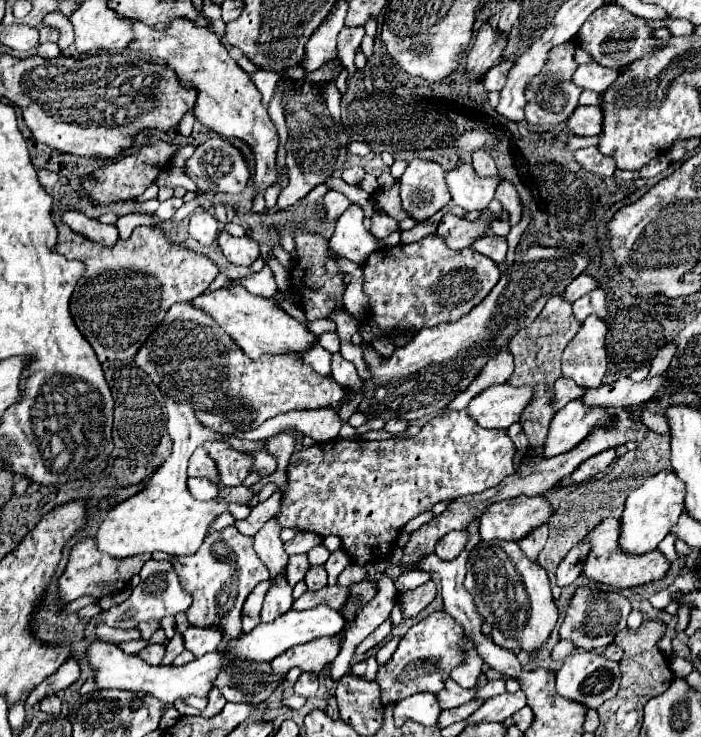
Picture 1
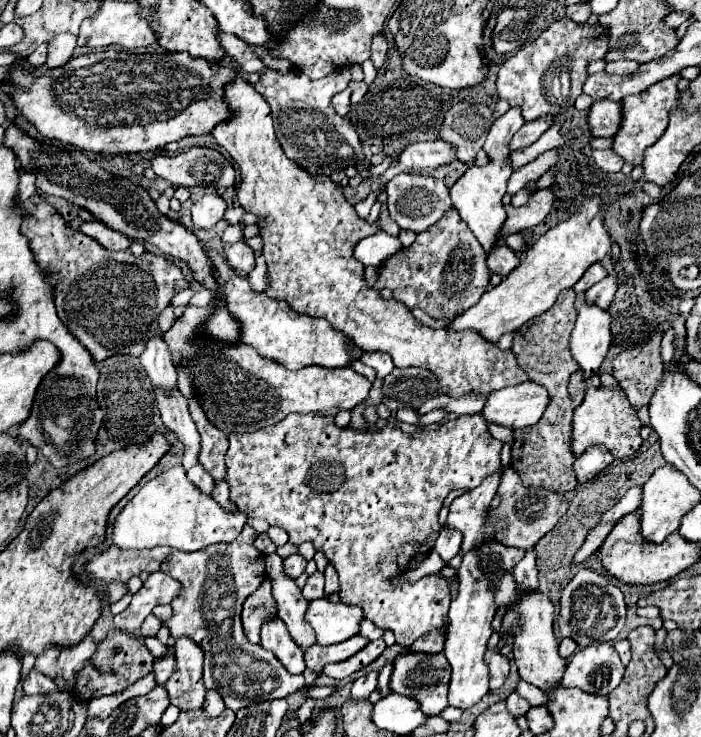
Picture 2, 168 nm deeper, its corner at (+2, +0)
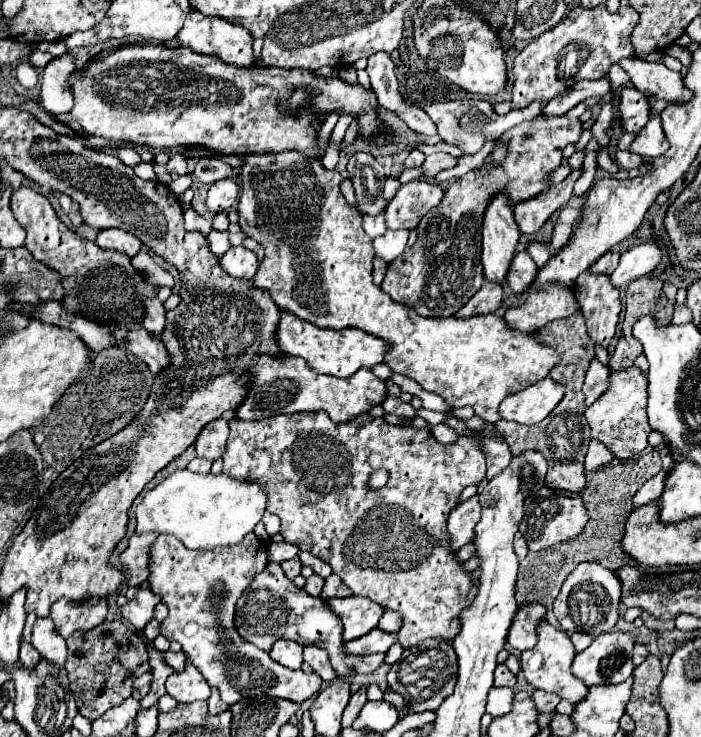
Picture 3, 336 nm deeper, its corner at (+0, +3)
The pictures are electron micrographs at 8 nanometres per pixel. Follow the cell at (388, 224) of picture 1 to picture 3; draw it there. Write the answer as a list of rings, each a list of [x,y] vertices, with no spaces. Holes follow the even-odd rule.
[[[302,152],[280,154],[240,154],[242,158],[242,192],[238,202],[240,226],[250,238],[264,246],[264,262],[260,264],[254,284],[270,292],[272,300],[286,312],[320,328],[358,328],[386,340],[392,348],[386,350],[386,364],[390,370],[416,380],[424,390],[434,392],[450,406],[472,406],[476,416],[496,424],[500,420],[500,402],[518,390],[524,390],[546,378],[550,368],[560,360],[558,354],[540,344],[532,334],[514,332],[498,314],[484,314],[472,318],[424,318],[410,306],[396,304],[380,286],[372,282],[374,250],[370,236],[362,230],[362,216],[352,208],[342,192],[342,176],[338,170],[326,170],[318,160]]]

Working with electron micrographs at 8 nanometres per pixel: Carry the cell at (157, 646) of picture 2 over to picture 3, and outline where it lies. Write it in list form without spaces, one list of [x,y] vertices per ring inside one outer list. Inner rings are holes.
[[[166,650],[166,652],[160,652],[162,654],[162,658],[164,658],[164,662],[168,664],[168,666],[172,666],[174,670],[182,670],[184,668],[184,658],[186,658],[186,654],[184,652],[170,652],[170,650]]]

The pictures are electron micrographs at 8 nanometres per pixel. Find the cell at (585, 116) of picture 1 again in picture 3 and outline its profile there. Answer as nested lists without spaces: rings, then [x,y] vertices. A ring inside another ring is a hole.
[[[628,86],[622,88],[618,112],[620,112],[620,118],[618,118],[620,130],[636,134],[638,128],[642,128],[642,124],[646,124],[646,120],[650,116],[646,94],[636,88],[628,88]]]

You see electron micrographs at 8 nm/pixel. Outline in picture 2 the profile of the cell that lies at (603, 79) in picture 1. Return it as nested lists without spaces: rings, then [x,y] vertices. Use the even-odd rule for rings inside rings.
[[[622,59],[622,61],[610,61],[606,65],[606,71],[608,73],[616,73],[616,75],[628,75],[628,73],[636,73],[638,67],[640,67],[638,61],[626,61],[626,59]]]

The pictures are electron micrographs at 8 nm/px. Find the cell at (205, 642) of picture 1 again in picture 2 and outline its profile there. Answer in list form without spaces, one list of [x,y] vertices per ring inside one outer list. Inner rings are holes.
[[[178,639],[174,647],[176,671],[166,681],[164,689],[170,697],[170,703],[182,711],[202,709],[206,687],[202,683],[202,661],[204,653],[190,639]]]

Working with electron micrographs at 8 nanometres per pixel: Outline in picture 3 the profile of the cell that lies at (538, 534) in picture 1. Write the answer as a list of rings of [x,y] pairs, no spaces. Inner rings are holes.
[[[526,604],[526,608],[518,608],[512,626],[508,630],[506,642],[510,648],[524,652],[536,646],[536,624],[546,616],[546,608],[542,604]]]

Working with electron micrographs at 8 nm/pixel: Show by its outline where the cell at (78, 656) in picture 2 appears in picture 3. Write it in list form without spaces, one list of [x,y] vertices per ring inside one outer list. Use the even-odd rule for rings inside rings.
[[[58,600],[50,608],[50,618],[60,636],[68,638],[74,632],[86,632],[96,628],[106,618],[106,600],[88,600],[82,604],[72,604],[68,600]]]

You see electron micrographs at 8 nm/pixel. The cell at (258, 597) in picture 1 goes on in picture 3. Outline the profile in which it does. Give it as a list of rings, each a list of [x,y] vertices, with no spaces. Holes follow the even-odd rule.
[[[268,564],[262,574],[254,578],[254,584],[246,588],[242,598],[236,604],[236,630],[240,636],[254,646],[270,652],[272,644],[278,638],[294,640],[298,644],[316,644],[324,648],[330,656],[330,664],[336,672],[336,676],[348,676],[348,674],[370,674],[374,672],[386,658],[386,654],[370,654],[364,658],[356,656],[346,656],[342,654],[342,624],[326,608],[320,598],[314,598],[306,594],[302,588],[296,588],[292,580],[286,580],[286,574],[282,572],[280,564]]]

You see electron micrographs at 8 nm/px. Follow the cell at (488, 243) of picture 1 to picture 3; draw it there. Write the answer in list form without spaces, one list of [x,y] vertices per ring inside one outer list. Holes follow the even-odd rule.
[[[516,252],[514,260],[510,262],[510,272],[506,274],[506,284],[508,284],[510,292],[518,294],[518,292],[526,290],[532,284],[536,272],[538,272],[538,266],[530,258],[530,254],[528,252]]]

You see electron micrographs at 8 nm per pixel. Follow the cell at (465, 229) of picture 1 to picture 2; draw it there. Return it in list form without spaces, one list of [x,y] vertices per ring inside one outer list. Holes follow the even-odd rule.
[[[540,189],[522,207],[506,205],[508,207],[508,223],[504,223],[504,235],[508,237],[512,233],[522,233],[522,231],[532,229],[538,223],[542,223],[544,217],[552,211],[554,201],[556,201],[556,197],[554,197],[552,189]]]

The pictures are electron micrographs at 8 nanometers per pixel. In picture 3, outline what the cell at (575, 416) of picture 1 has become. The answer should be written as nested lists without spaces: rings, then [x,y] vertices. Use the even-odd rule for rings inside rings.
[[[636,366],[612,372],[610,388],[584,412],[592,430],[592,438],[602,442],[616,458],[634,458],[648,446],[648,434],[652,432],[652,428],[648,426],[646,418],[646,384],[646,376]]]

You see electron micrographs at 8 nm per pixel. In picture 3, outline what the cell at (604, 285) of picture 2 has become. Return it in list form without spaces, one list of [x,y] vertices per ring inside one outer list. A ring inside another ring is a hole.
[[[654,240],[632,246],[630,250],[626,250],[620,256],[620,264],[612,272],[610,282],[616,288],[622,288],[630,280],[636,280],[640,276],[650,274],[660,264],[660,260],[662,260],[662,252],[660,252],[660,248],[658,248],[658,244]]]

